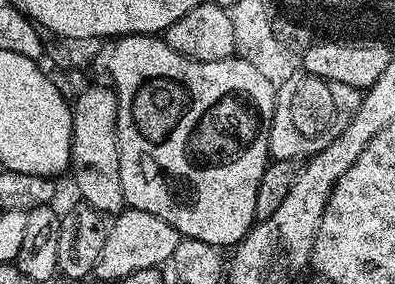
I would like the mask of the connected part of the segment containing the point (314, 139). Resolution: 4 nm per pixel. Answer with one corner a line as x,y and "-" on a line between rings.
305,71
279,84
276,89
274,114
270,124
271,158
275,161
297,162
298,157
309,159
315,153
324,151
324,147
328,147
328,143
332,143
332,139
336,139
336,135
340,135
344,127
348,127
348,123
352,123
352,115
356,115
362,102
362,95
363,90
348,87
348,83
332,83
319,77
313,77
311,73

